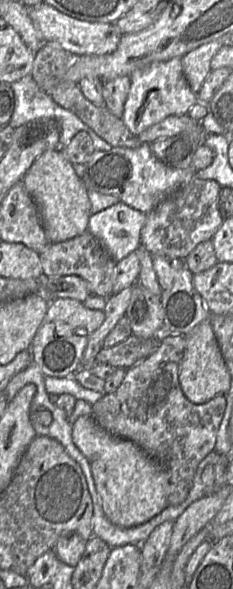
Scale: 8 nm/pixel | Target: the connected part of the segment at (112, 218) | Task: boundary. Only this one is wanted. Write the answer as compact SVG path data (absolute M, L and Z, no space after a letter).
M118 202L104 210L92 214L88 220L87 231L96 237L111 258L118 262L129 253L135 251L140 244L140 232L145 223L146 214Z

